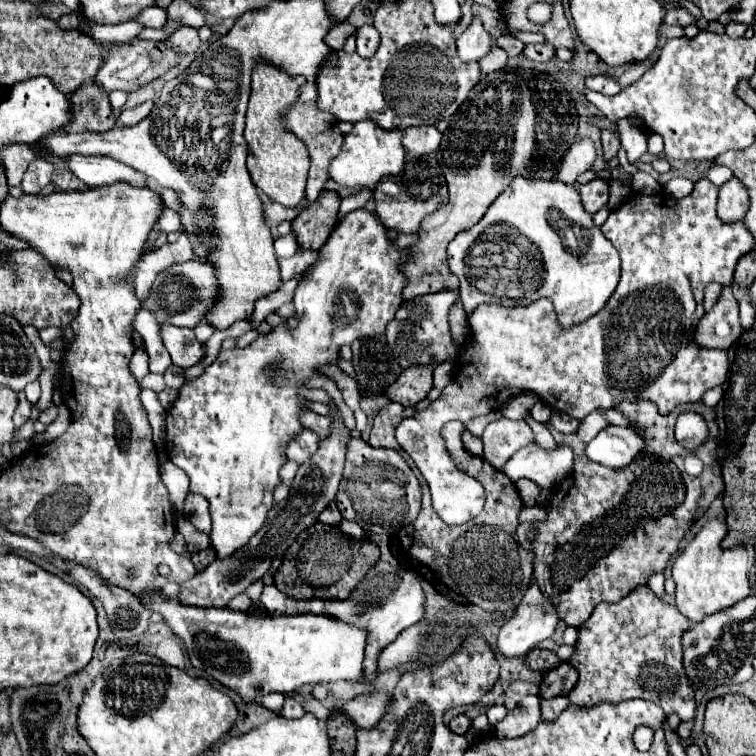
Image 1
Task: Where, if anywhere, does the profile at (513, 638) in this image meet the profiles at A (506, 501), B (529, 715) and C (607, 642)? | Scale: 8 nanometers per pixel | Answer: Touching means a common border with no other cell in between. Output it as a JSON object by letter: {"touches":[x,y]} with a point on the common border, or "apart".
{"A":{"touches":[523,596]},"B":"apart","C":"apart"}

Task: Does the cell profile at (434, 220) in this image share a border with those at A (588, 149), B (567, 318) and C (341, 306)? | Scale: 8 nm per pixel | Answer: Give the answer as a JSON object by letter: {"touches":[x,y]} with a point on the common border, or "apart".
{"A":{"touches":[561,157]},"B":{"touches":[481,218]},"C":{"touches":[406,273]}}

